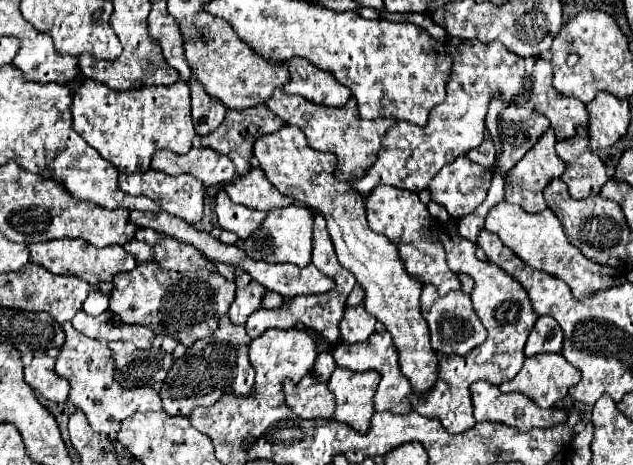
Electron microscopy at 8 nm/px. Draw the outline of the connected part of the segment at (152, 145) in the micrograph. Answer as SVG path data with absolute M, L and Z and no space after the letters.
M87 79L87 89L73 97L75 131L115 165L121 173L143 173L149 169L151 155L159 149L187 153L195 129L191 125L191 97L185 81L161 87L143 87L137 91L113 91L99 81Z

